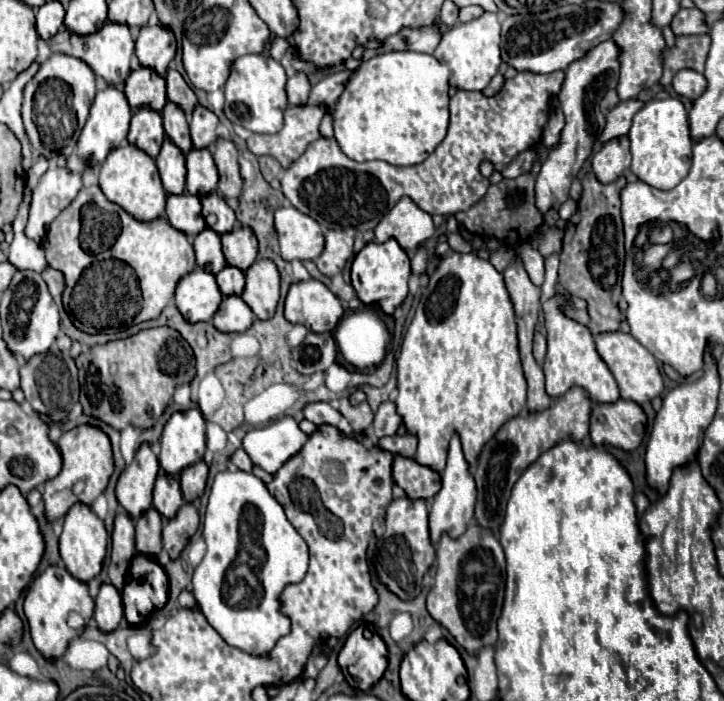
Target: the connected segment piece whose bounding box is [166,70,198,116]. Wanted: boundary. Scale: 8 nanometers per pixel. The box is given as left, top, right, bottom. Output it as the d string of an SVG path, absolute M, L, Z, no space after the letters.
M168 70L168 74L166 74L166 86L168 86L168 92L166 92L168 100L172 104L178 104L186 112L186 116L190 116L192 110L198 106L198 102L196 102L196 94L186 84L186 80L180 76L180 72Z

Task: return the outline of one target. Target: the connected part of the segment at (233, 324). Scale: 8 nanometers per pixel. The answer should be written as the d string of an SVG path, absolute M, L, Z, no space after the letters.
M228 296L220 304L220 310L214 314L212 324L216 326L218 332L234 334L234 332L246 332L254 320L256 320L256 316L242 302L240 296Z

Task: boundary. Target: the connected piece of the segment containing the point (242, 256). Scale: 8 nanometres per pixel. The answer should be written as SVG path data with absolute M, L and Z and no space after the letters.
M238 226L236 230L222 236L222 250L230 266L236 266L238 270L246 272L248 266L252 266L252 262L256 260L258 242L250 228Z

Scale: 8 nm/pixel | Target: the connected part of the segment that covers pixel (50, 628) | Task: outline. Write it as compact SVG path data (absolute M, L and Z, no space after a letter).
M48 566L30 586L24 598L24 614L30 626L30 634L34 640L34 646L46 660L58 660L64 656L64 650L68 648L68 642L72 638L78 638L80 634L66 624L68 614L78 612L86 622L94 614L94 602L90 600L88 586L80 580L76 580L64 566Z

